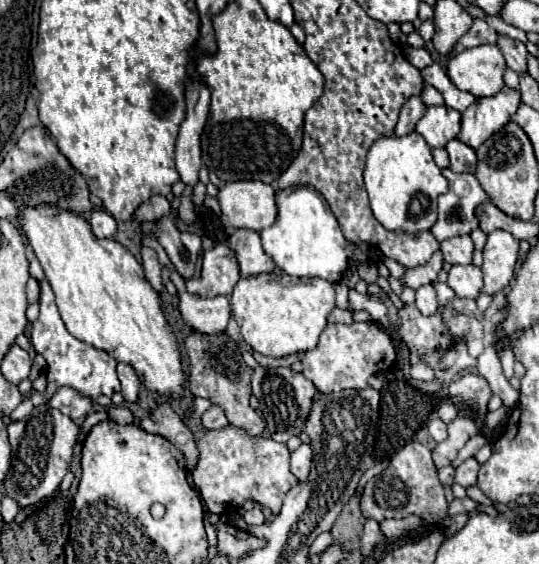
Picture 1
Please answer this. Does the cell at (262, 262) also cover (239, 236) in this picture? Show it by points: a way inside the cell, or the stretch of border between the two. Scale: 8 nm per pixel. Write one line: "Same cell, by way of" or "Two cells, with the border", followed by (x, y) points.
Same cell, by way of (245, 253)

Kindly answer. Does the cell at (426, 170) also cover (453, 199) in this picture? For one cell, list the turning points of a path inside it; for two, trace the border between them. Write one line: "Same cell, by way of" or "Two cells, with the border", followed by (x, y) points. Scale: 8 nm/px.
Two cells, with the border (431, 231), (432, 226), (435, 226), (437, 222), (437, 199), (439, 195), (445, 194), (449, 190), (448, 181), (442, 176), (441, 169)

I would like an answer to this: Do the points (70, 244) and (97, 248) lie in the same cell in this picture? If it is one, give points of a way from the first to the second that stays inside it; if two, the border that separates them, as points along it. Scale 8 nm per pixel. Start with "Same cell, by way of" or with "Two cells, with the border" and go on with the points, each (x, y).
Same cell, by way of (83, 255)

